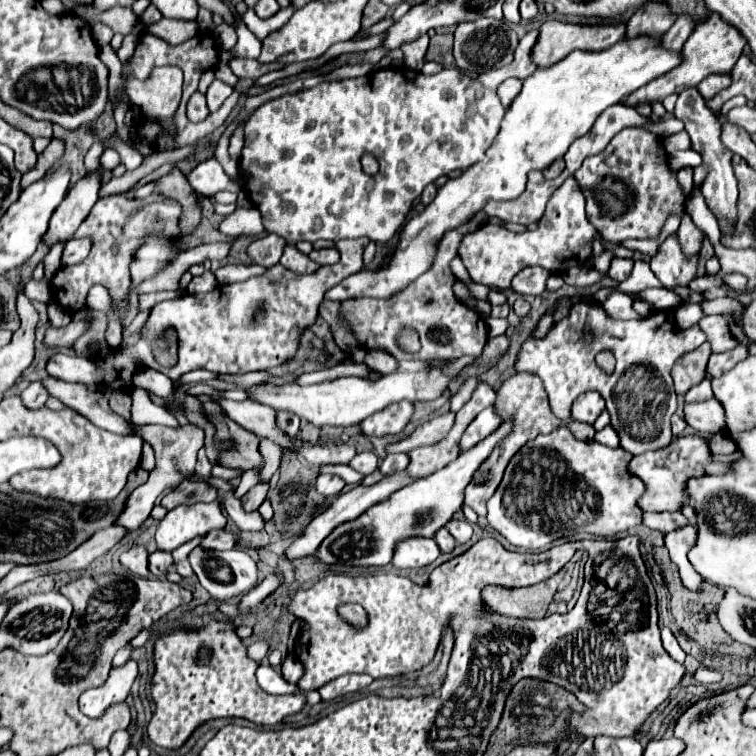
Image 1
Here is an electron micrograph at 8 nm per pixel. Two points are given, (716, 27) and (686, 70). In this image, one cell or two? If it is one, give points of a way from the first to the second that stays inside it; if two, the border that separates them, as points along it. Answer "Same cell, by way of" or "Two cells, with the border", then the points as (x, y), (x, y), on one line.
Same cell, by way of (701, 50)

